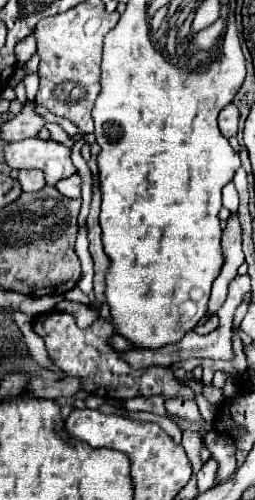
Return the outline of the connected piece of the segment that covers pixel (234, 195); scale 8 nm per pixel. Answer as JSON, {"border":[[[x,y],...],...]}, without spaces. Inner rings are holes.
{"border":[[[229,182],[222,189],[222,204],[231,213],[237,212],[239,207],[239,197],[235,184]]]}

